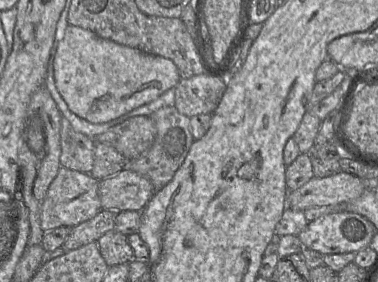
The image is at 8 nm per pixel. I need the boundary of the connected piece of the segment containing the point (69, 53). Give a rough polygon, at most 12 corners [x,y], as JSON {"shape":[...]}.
{"shape":[[67,26],[55,86],[93,124],[154,101],[172,60]]}

